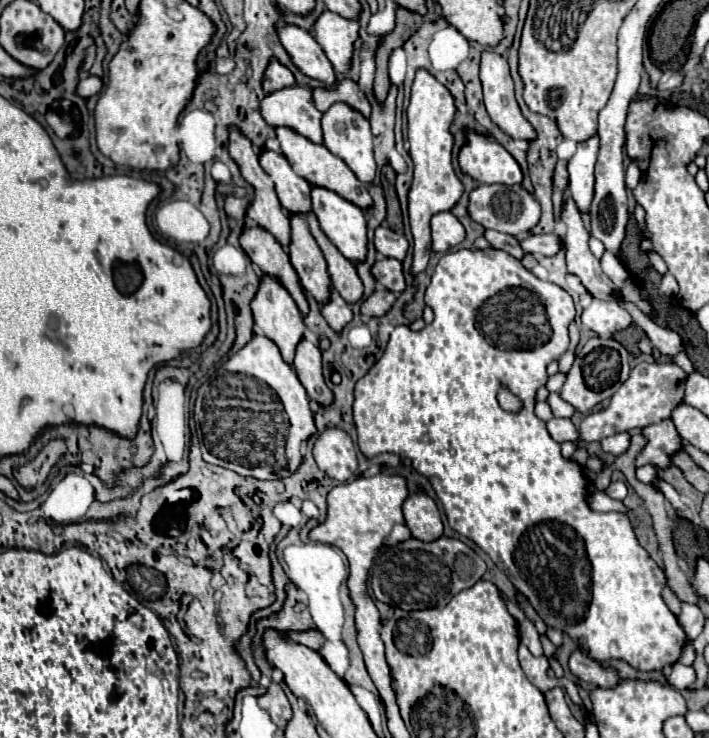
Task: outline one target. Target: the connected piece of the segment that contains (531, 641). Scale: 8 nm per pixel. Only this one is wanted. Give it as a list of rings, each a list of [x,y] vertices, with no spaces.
[[[524,620],[520,624],[520,642],[526,644],[534,656],[542,656],[542,644],[538,640],[538,630],[534,628],[534,624],[530,620]]]

